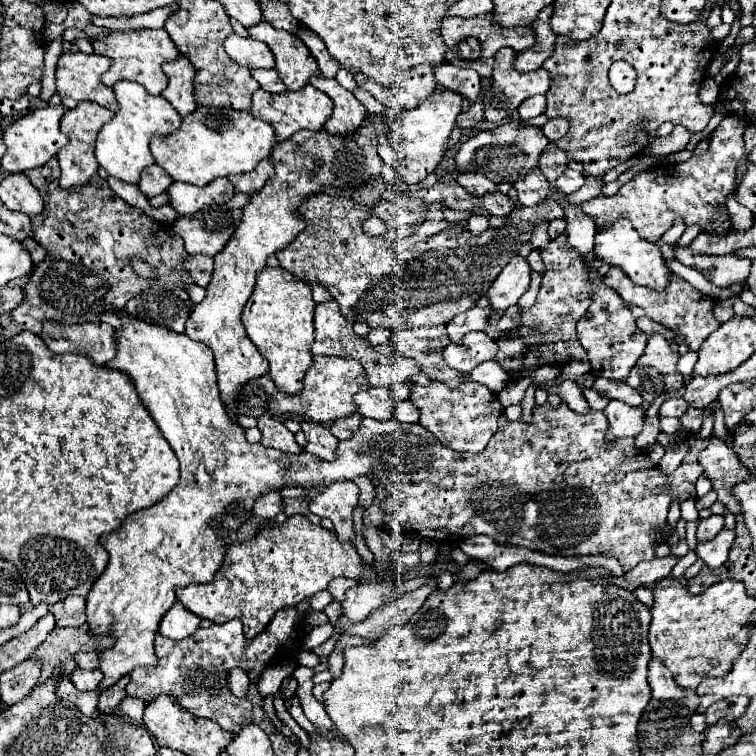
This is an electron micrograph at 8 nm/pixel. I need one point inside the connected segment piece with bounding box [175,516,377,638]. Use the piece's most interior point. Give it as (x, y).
(283, 563)

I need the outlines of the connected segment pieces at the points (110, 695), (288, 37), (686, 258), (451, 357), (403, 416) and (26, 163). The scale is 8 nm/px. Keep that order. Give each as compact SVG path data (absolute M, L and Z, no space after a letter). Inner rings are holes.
M129 676L121 678L121 680L115 682L109 690L103 690L103 692L99 694L99 706L97 706L99 714L113 714L113 712L117 712L121 700L127 696L127 694L125 694L125 686L127 686L127 684L129 684Z
M259 22L259 26L247 28L247 32L251 38L269 46L275 56L275 70L287 90L301 90L309 78L319 72L317 60L295 34L277 30L269 22Z
M673 246L675 257L683 265L695 270L701 270L715 286L727 288L731 284L741 284L749 276L751 260L729 256L713 256L707 254L693 254L689 247Z
M471 332L465 342L443 348L443 360L449 368L459 372L471 372L481 362L491 360L493 354L497 354L497 344L485 332Z
M403 400L403 402L397 404L395 418L397 418L399 422L417 422L417 420L419 420L419 412L417 412L417 408L415 408L413 402Z
M47 106L43 110L35 110L19 120L15 120L13 124L9 124L3 132L3 142L7 146L5 156L1 158L1 166L5 168L5 172L17 174L17 172L25 172L25 170L33 170L43 166L45 162L49 162L61 146L65 146L67 138L65 134L61 134L59 130L59 120L65 114L65 106Z

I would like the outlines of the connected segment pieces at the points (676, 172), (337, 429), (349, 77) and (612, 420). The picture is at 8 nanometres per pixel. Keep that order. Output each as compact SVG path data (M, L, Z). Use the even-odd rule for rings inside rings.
M723 118L721 124L711 132L709 150L701 156L693 156L679 164L665 164L659 168L649 168L639 172L633 180L623 184L617 194L605 198L597 196L581 204L581 208L591 214L597 228L601 232L609 230L617 220L627 218L631 220L633 228L639 232L641 238L649 242L657 242L677 218L685 222L685 226L699 226L705 232L713 216L721 210L727 210L725 200L735 190L737 180L737 164L745 156L743 132L747 122L739 122L739 118Z
M353 414L353 416L347 416L347 418L341 418L341 420L335 420L331 424L331 432L339 438L339 440L347 440L353 436L353 432L357 430L357 424L361 422L361 414Z
M341 68L341 70L337 72L335 80L337 80L343 88L347 88L347 90L355 90L355 88L357 88L357 82L355 82L353 74L351 74L349 70L345 70L345 68Z
M609 400L609 404L605 406L603 414L609 420L605 442L615 442L619 438L637 436L641 432L643 420L645 420L643 408L625 406L623 402L617 402L617 400Z

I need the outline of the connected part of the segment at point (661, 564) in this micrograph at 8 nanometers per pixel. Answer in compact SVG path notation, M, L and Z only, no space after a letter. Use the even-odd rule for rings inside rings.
M665 556L665 558L653 558L647 562L639 562L633 570L625 572L623 578L613 578L613 584L619 588L639 588L639 586L653 586L655 582L667 578L677 564L677 556Z

